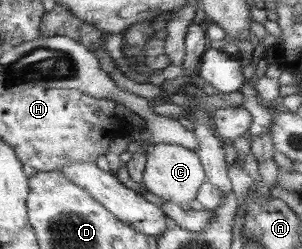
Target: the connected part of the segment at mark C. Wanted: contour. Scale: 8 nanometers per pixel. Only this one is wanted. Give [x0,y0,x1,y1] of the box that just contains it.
[143,143,209,204]

